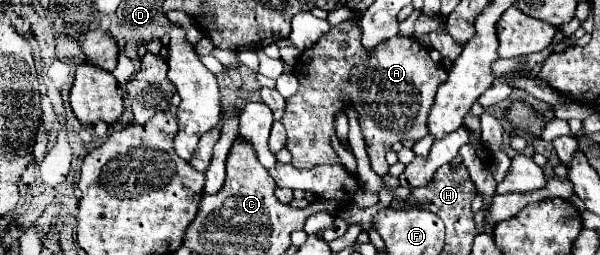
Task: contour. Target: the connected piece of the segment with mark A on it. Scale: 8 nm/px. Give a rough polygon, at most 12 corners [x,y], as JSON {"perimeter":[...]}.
{"perimeter":[[345,20],[305,50],[281,124],[293,166],[341,164],[349,98],[379,176],[429,134],[441,64]]}

